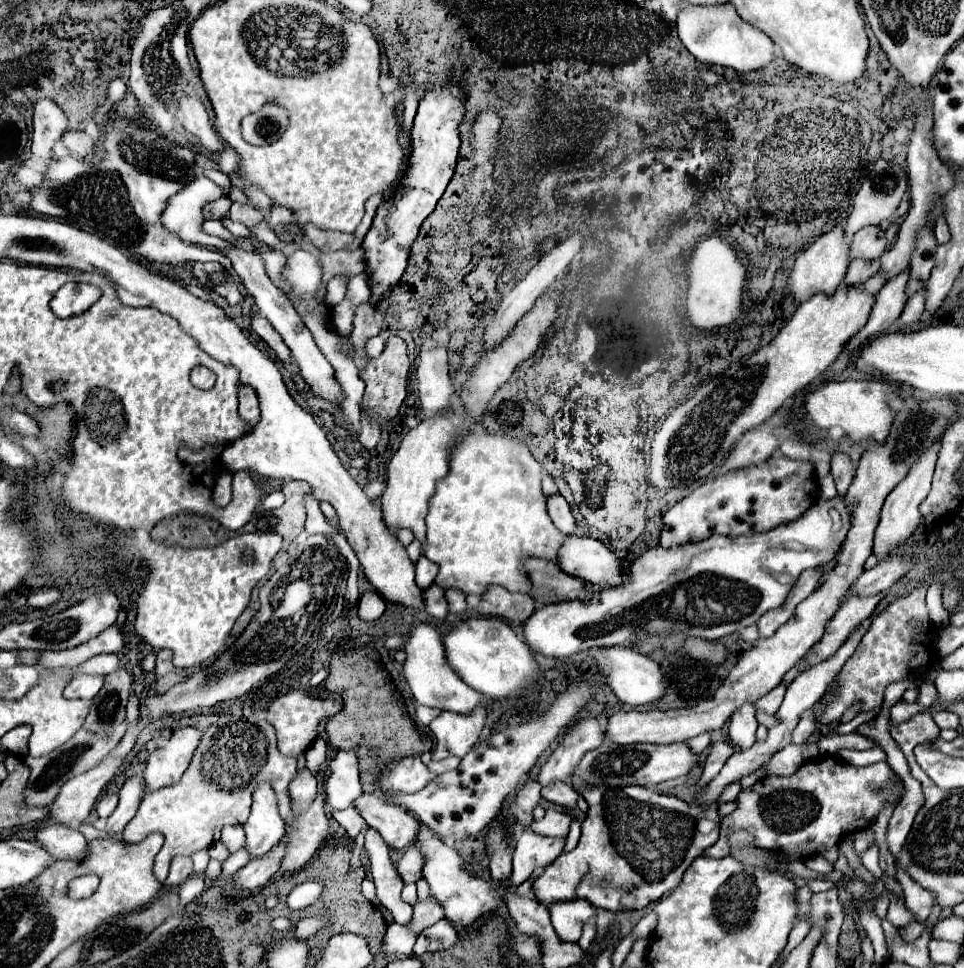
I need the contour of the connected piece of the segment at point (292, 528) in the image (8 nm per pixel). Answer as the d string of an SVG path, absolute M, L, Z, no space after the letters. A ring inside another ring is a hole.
M286 481L282 485L282 493L286 495L286 501L280 509L274 509L270 513L262 513L258 517L258 529L270 529L284 539L284 547L288 547L294 537L304 529L306 521L306 507L304 497L308 495L310 487L302 481Z

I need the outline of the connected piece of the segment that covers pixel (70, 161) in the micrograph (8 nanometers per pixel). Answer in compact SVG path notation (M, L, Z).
M118 115L106 119L100 139L104 149L102 159L94 155L86 159L76 159L72 155L56 159L46 169L44 181L32 189L30 209L42 215L60 217L68 223L74 221L76 227L96 233L116 247L124 247L148 261L172 265L210 261L210 257L204 257L206 247L198 245L198 255L192 255L190 247L160 221L168 199L194 179L194 151Z

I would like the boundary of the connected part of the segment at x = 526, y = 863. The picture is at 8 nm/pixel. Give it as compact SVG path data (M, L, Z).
M524 829L520 837L516 837L516 849L514 849L514 869L510 885L524 883L536 867L550 865L562 851L564 851L566 839L562 837L546 837L540 833L534 833L532 829Z

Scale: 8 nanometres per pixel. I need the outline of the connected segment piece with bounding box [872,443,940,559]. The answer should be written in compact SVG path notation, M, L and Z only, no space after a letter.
M934 443L924 455L920 455L918 463L912 465L910 473L886 497L886 503L882 507L882 513L880 513L880 523L878 523L876 535L874 535L874 549L872 549L872 553L878 559L894 555L898 551L898 547L904 545L912 537L912 533L916 531L916 527L920 525L920 511L918 511L918 507L926 499L926 495L930 493L930 481L932 481L934 465L936 465L938 447L940 447L940 443Z

